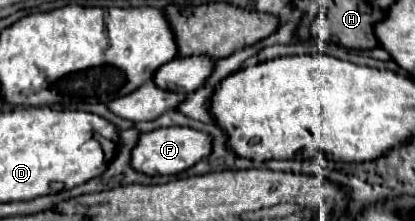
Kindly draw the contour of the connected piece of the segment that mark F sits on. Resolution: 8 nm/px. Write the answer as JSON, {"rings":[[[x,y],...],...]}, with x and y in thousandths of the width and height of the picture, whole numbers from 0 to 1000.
{"rings":[[[402,575],[345,602],[330,665],[316,692],[316,747],[349,792],[417,792],[465,756],[475,729],[504,710],[508,692],[508,611],[455,584],[455,575]]]}

